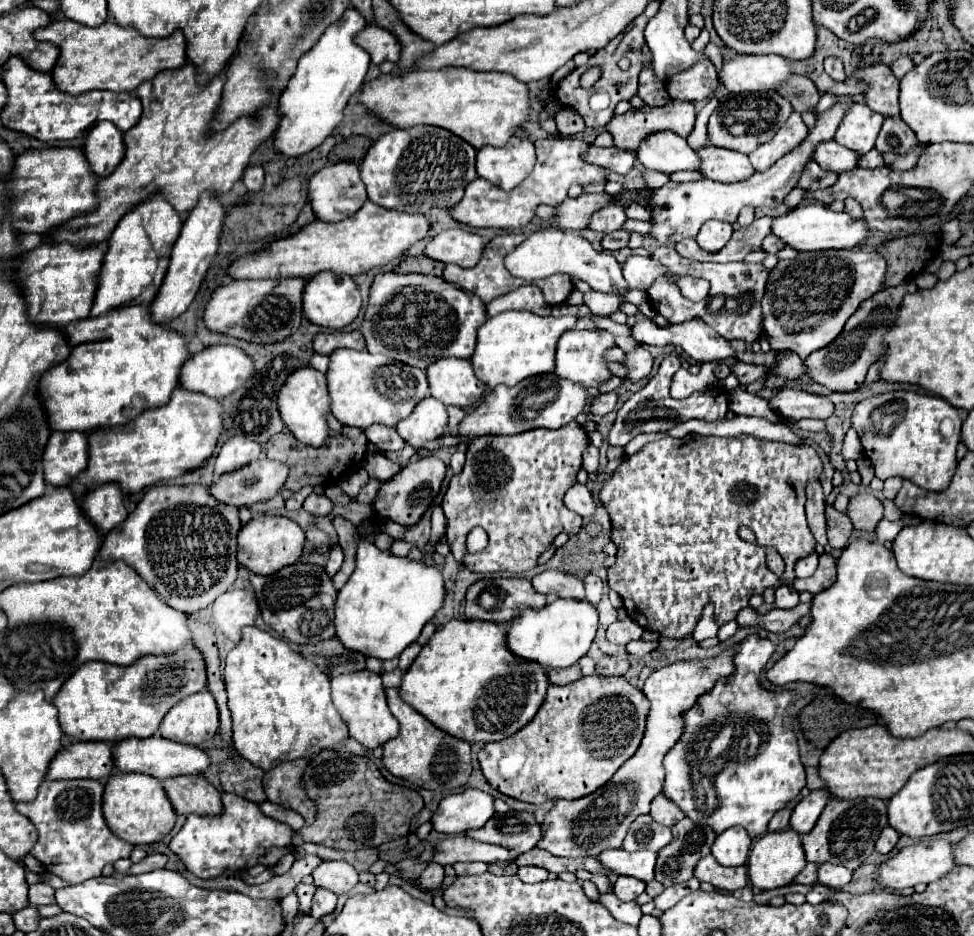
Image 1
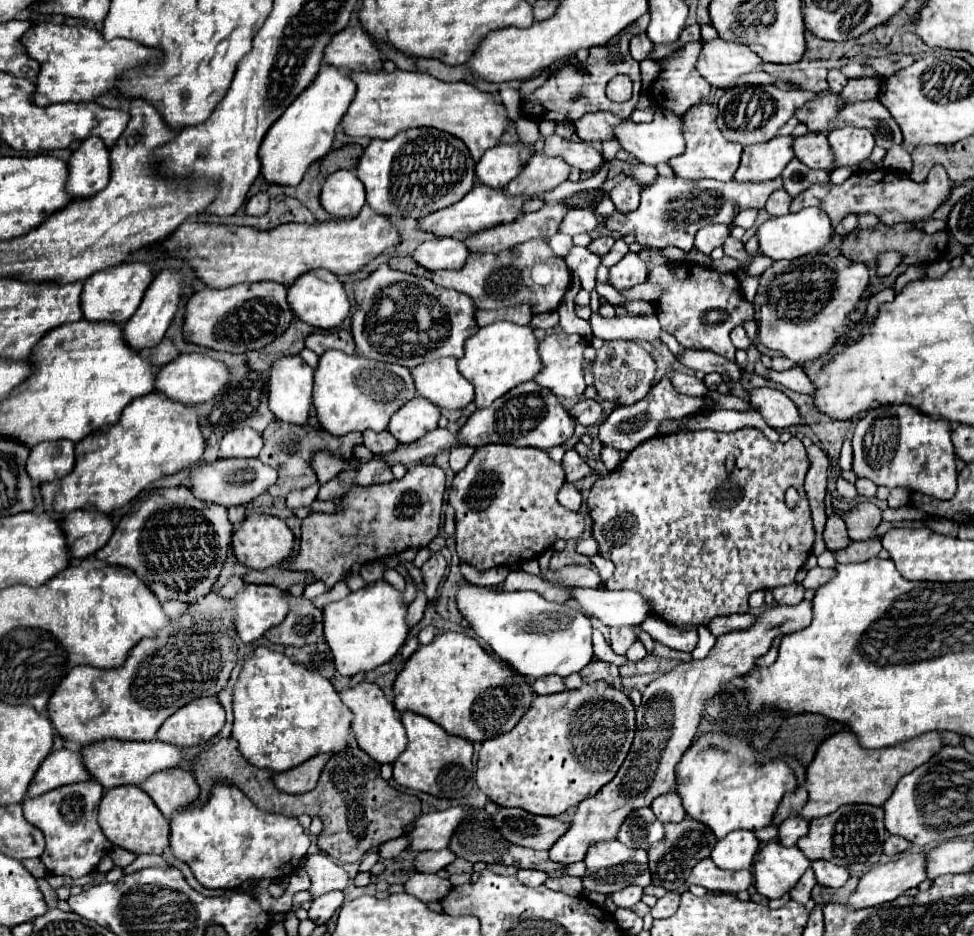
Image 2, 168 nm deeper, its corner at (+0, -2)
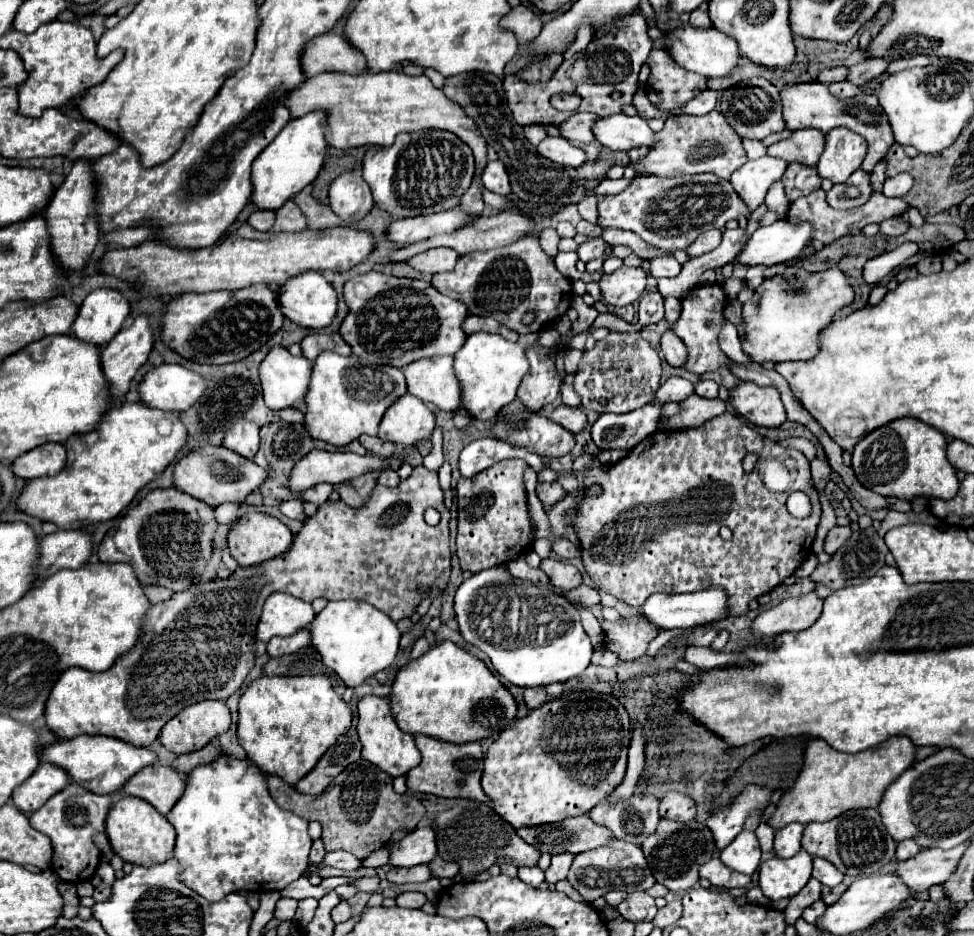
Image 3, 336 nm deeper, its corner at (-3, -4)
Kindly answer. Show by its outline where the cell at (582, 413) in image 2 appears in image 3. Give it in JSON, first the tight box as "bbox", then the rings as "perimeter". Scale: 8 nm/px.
{"bbox":[550,406,586,432],"perimeter":[[[556,406],[554,412],[550,414],[550,420],[560,424],[562,428],[570,430],[570,432],[582,432],[586,428],[586,416],[580,408],[570,408],[570,406]]]}

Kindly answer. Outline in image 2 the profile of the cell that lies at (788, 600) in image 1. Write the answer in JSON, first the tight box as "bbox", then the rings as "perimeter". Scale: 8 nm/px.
{"bbox":[773,582,805,606],"perimeter":[[[797,582],[789,584],[789,586],[777,586],[777,588],[773,588],[773,596],[775,596],[775,602],[779,606],[793,606],[793,604],[797,604],[797,602],[803,600],[803,594],[805,594],[805,590]]]}

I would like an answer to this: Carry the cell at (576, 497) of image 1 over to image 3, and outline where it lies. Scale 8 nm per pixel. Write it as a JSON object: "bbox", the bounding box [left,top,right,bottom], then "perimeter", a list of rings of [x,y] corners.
{"bbox":[536,482,566,504],"perimeter":[[[558,482],[538,484],[538,486],[536,486],[536,494],[538,494],[538,498],[540,498],[542,504],[556,504],[558,500],[562,500],[562,498],[566,496],[564,488],[562,488]]]}

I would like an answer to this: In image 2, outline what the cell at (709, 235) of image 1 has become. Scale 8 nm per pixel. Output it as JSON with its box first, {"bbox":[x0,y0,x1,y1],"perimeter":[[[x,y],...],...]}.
{"bbox":[695,224,729,254],"perimeter":[[[709,224],[701,228],[695,236],[695,248],[703,254],[711,254],[717,246],[723,246],[723,242],[729,238],[729,226],[721,224]]]}

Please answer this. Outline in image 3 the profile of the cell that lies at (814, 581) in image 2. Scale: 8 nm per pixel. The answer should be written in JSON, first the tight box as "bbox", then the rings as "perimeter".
{"bbox":[812,528,888,590],"perimeter":[[[866,528],[866,530],[856,530],[852,532],[850,540],[846,540],[842,544],[842,548],[826,562],[826,564],[818,564],[816,570],[812,572],[812,580],[816,584],[824,584],[832,590],[840,590],[846,586],[856,586],[862,584],[864,580],[872,578],[882,566],[884,566],[884,558],[888,554],[888,546],[884,544],[884,538],[878,536],[876,528]]]}

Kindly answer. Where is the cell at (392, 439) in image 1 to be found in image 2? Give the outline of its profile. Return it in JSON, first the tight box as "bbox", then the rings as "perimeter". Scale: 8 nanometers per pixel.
{"bbox":[363,430,399,454],"perimeter":[[[365,430],[363,432],[363,444],[373,452],[373,454],[385,454],[385,452],[393,452],[397,450],[399,442],[395,440],[395,436],[389,430],[383,432],[373,432],[373,430]]]}

